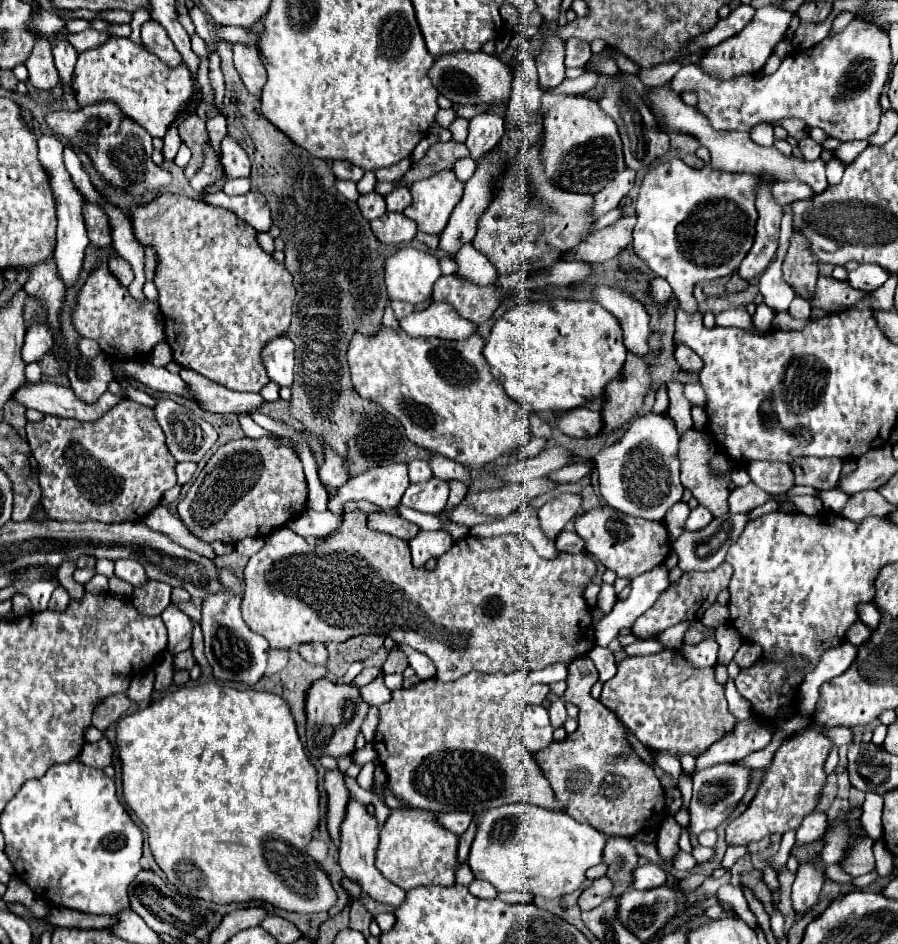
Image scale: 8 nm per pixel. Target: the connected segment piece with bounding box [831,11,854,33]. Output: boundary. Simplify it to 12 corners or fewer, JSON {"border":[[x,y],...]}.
{"border":[[848,11],[839,13],[833,21],[831,31],[844,29],[854,19]]}

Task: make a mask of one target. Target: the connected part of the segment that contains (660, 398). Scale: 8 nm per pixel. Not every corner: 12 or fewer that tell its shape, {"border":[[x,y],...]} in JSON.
{"border":[[661,387],[653,411],[665,415],[669,411],[667,387]]}

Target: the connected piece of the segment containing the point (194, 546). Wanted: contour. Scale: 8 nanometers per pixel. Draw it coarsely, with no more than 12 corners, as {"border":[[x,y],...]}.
{"border":[[165,505],[145,517],[151,529],[181,547],[215,559],[211,545],[185,529]]}

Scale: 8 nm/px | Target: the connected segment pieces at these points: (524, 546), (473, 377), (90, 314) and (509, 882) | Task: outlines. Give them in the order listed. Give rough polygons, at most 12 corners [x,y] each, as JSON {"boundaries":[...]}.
{"boundaries":[[[367,513],[271,533],[243,619],[271,649],[375,633],[439,681],[593,649],[587,553]],[[355,333],[355,391],[483,469],[529,441],[483,341]],[[97,261],[73,321],[119,361],[163,341],[157,303],[137,305]],[[513,803],[481,815],[467,863],[499,893],[559,899],[605,833]]]}

